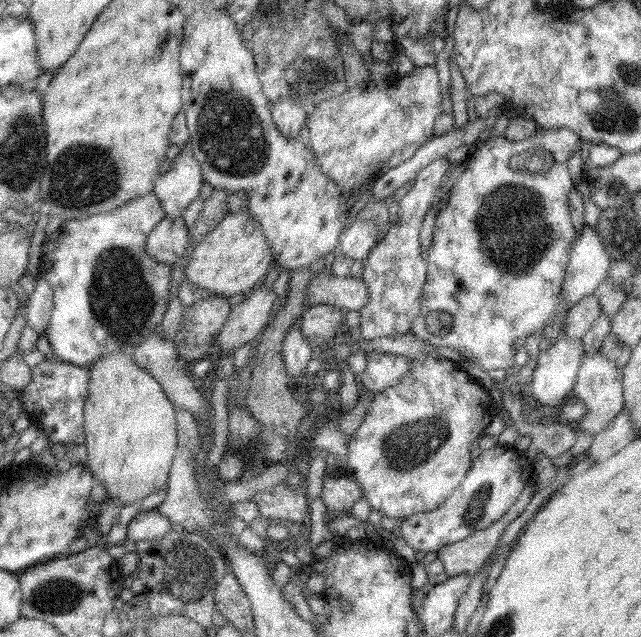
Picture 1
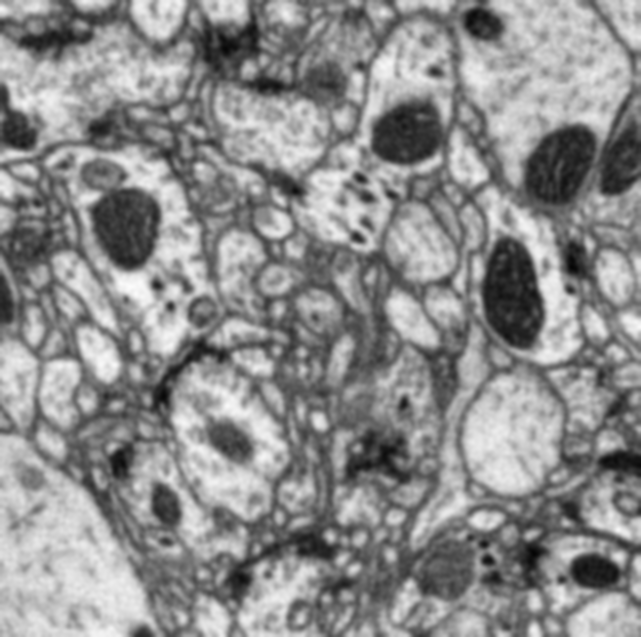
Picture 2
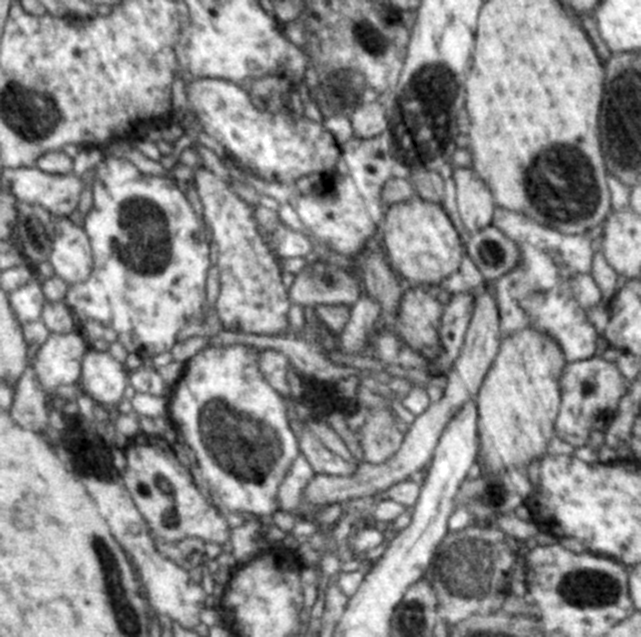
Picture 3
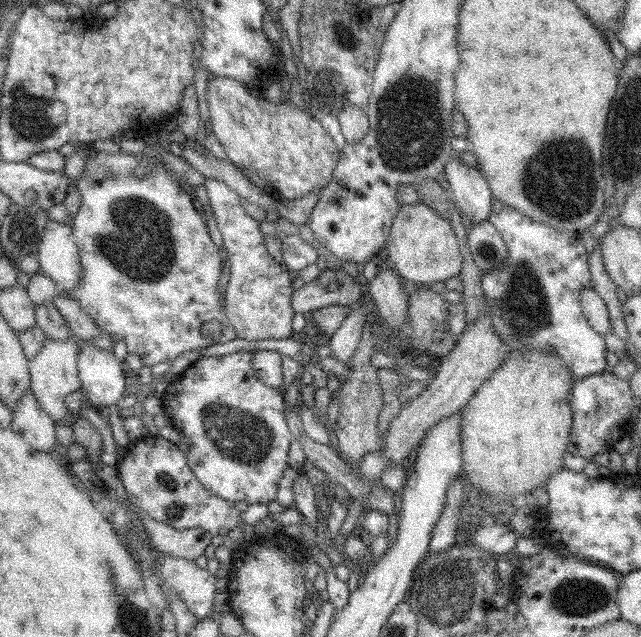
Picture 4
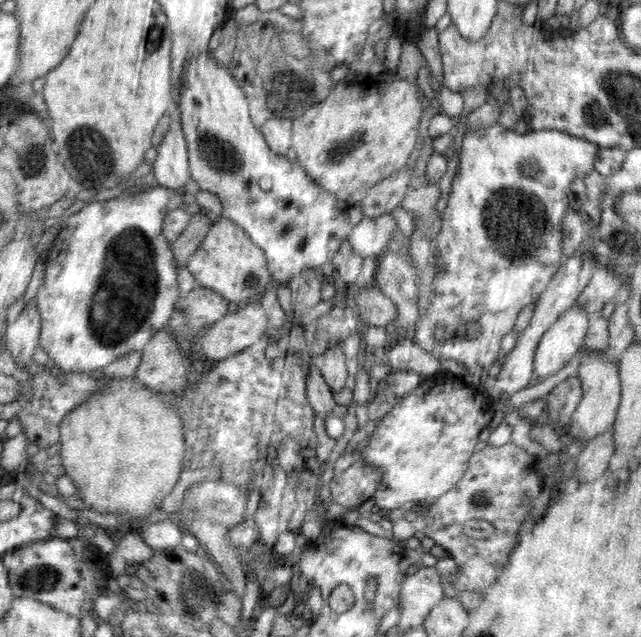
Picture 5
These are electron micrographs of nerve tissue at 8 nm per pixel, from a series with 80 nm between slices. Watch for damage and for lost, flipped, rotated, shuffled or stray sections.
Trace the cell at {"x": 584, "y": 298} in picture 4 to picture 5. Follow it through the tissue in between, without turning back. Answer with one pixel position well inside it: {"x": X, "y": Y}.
{"x": 22, "y": 338}

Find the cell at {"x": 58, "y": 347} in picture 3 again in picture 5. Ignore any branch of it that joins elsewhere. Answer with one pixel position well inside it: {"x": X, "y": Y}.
{"x": 600, "y": 398}

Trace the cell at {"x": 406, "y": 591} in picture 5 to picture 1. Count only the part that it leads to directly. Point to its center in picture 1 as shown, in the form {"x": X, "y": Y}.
{"x": 439, "y": 609}

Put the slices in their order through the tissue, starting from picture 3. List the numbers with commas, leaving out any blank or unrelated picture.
3, 4, 1, 2, 5

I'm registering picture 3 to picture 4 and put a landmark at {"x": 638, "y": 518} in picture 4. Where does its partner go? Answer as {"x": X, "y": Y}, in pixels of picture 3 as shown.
{"x": 639, "y": 507}

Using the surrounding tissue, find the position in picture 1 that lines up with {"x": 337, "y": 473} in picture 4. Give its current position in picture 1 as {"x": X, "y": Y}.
{"x": 292, "y": 473}

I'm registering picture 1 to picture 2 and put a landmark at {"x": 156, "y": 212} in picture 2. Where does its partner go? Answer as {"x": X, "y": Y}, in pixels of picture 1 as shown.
{"x": 482, "y": 210}

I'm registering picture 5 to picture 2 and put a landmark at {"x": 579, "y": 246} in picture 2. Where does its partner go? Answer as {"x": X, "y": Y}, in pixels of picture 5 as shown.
{"x": 54, "y": 227}

